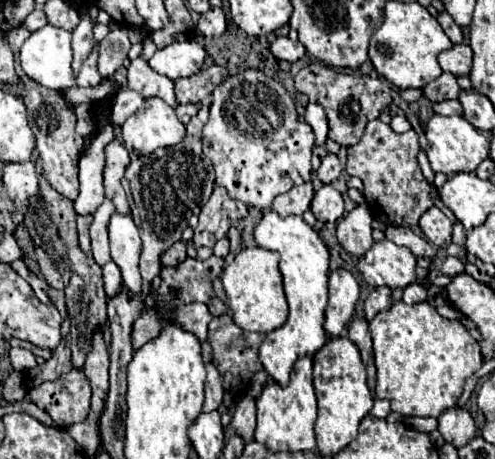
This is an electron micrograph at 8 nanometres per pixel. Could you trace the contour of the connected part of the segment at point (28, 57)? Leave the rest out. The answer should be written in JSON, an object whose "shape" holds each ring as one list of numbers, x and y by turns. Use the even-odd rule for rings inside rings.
{"shape":[[45,25,33,31,21,47,21,67,31,79,35,79,43,87,49,87,55,91,73,87,75,79,71,73,71,33,55,25]]}

